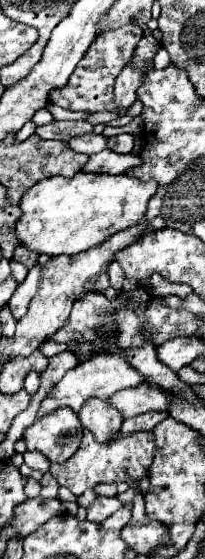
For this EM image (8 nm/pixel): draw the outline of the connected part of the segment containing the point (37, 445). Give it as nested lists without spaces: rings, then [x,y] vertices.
[[[57,409],[25,429],[29,451],[39,451],[51,463],[63,463],[75,455],[81,445],[83,427],[75,411]]]

